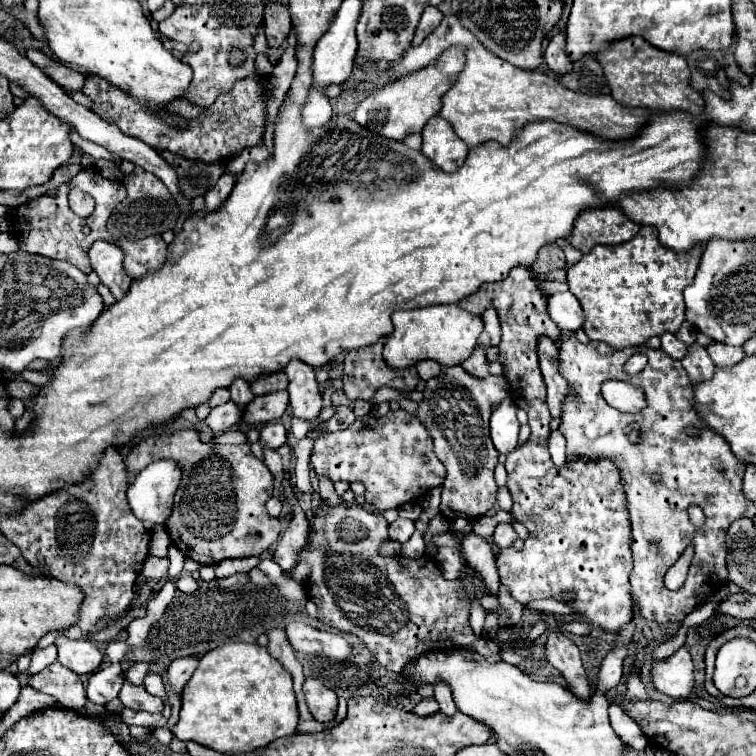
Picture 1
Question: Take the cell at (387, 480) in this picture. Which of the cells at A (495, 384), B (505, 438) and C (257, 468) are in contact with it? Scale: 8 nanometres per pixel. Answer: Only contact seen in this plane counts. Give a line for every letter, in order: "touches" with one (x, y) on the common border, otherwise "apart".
A: touches (433, 446)
B: apart
C: apart

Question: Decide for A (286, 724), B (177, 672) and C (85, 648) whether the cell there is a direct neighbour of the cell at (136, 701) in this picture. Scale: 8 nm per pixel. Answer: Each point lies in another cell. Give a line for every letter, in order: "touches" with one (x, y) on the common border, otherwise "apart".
A: touches (142, 710)
B: apart
C: apart

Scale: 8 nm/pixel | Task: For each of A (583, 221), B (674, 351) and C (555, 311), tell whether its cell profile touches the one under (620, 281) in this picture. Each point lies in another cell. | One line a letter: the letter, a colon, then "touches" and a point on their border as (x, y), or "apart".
A: touches (613, 245)
B: touches (668, 332)
C: touches (579, 304)

